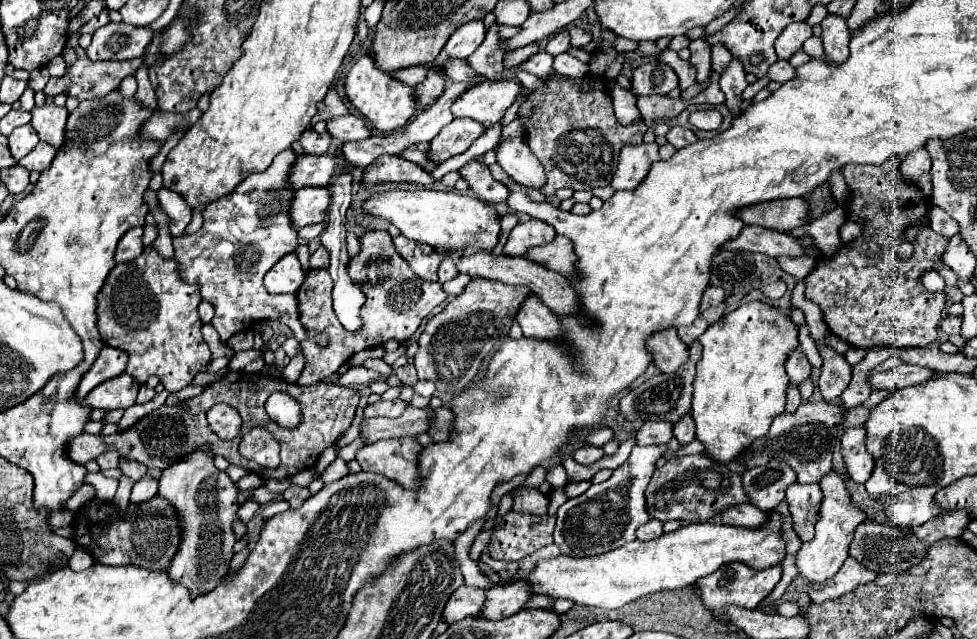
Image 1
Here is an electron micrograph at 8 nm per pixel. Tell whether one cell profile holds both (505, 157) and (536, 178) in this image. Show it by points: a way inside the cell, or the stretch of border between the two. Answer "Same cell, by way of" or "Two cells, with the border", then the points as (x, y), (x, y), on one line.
Same cell, by way of (520, 163)

